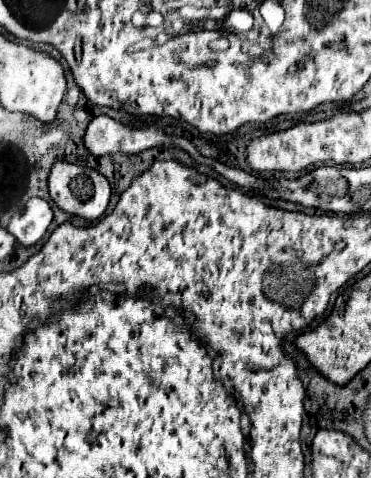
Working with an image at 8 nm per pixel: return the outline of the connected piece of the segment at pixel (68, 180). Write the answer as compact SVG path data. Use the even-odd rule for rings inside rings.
M66 159L54 161L50 177L48 177L48 185L50 185L50 197L60 209L64 209L72 215L84 217L86 221L98 219L106 211L106 207L110 203L110 195L112 195L112 187L110 187L108 179L102 173L98 173L98 169L92 169L92 167L80 165L80 163L70 163Z

